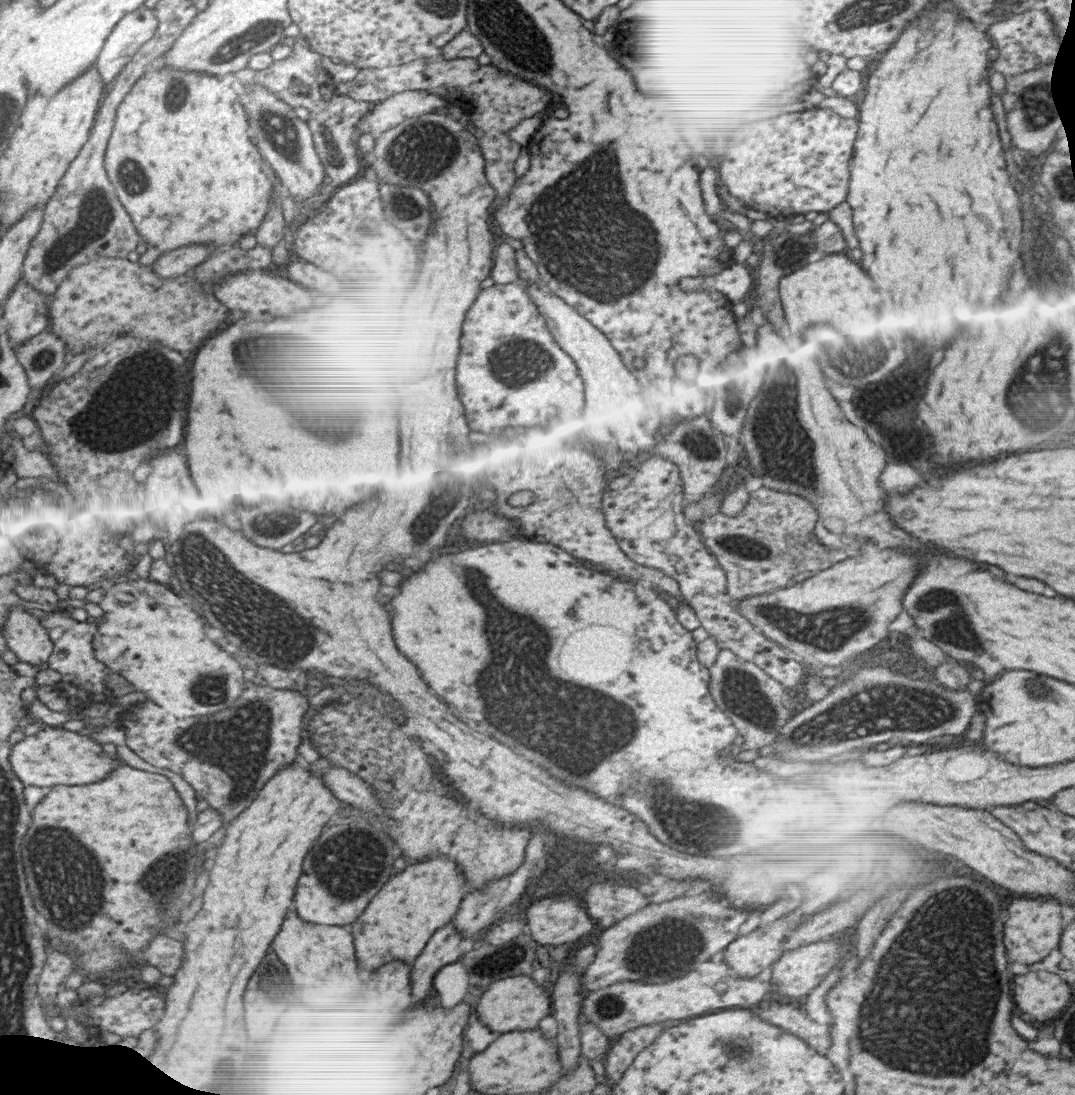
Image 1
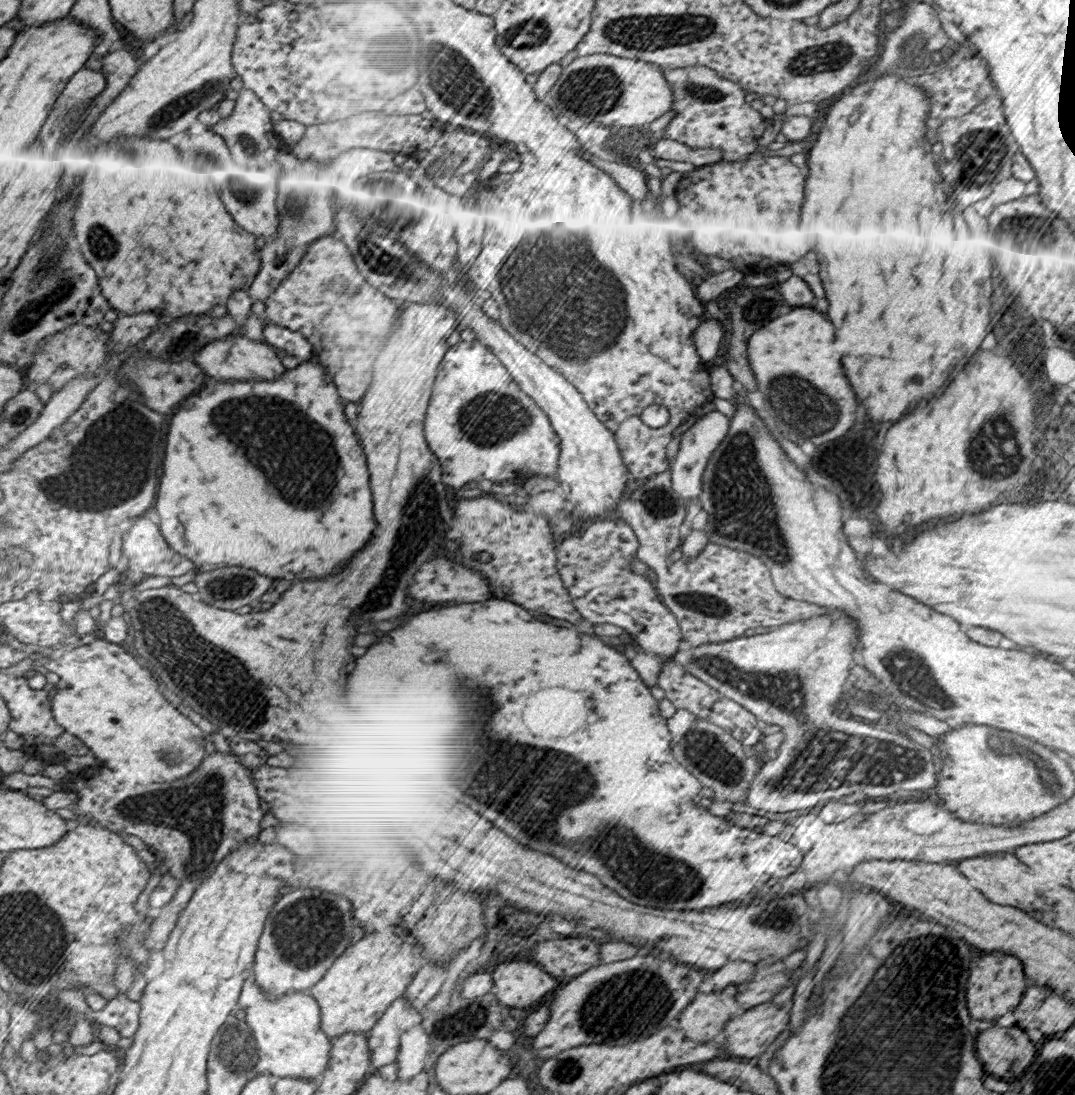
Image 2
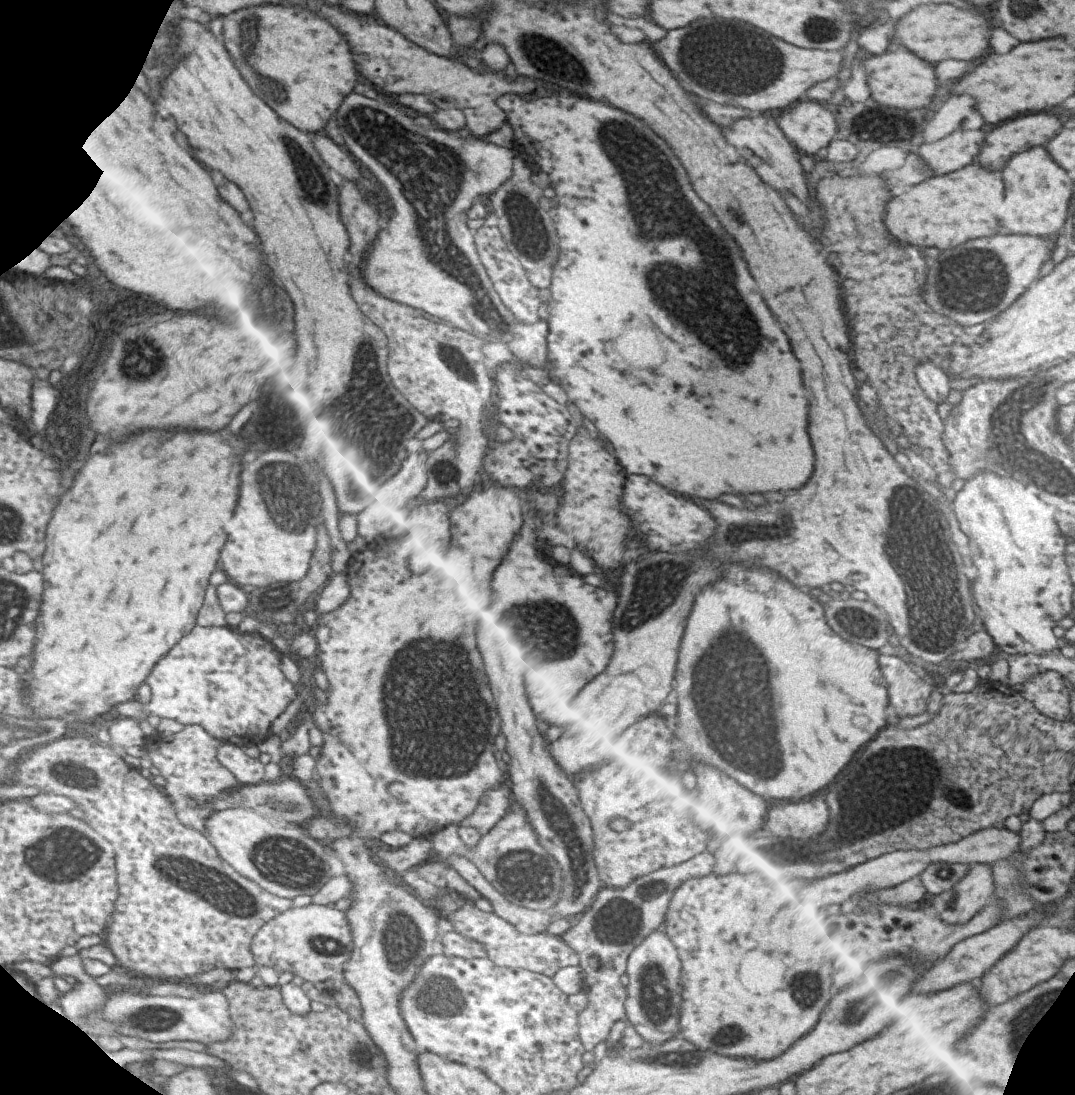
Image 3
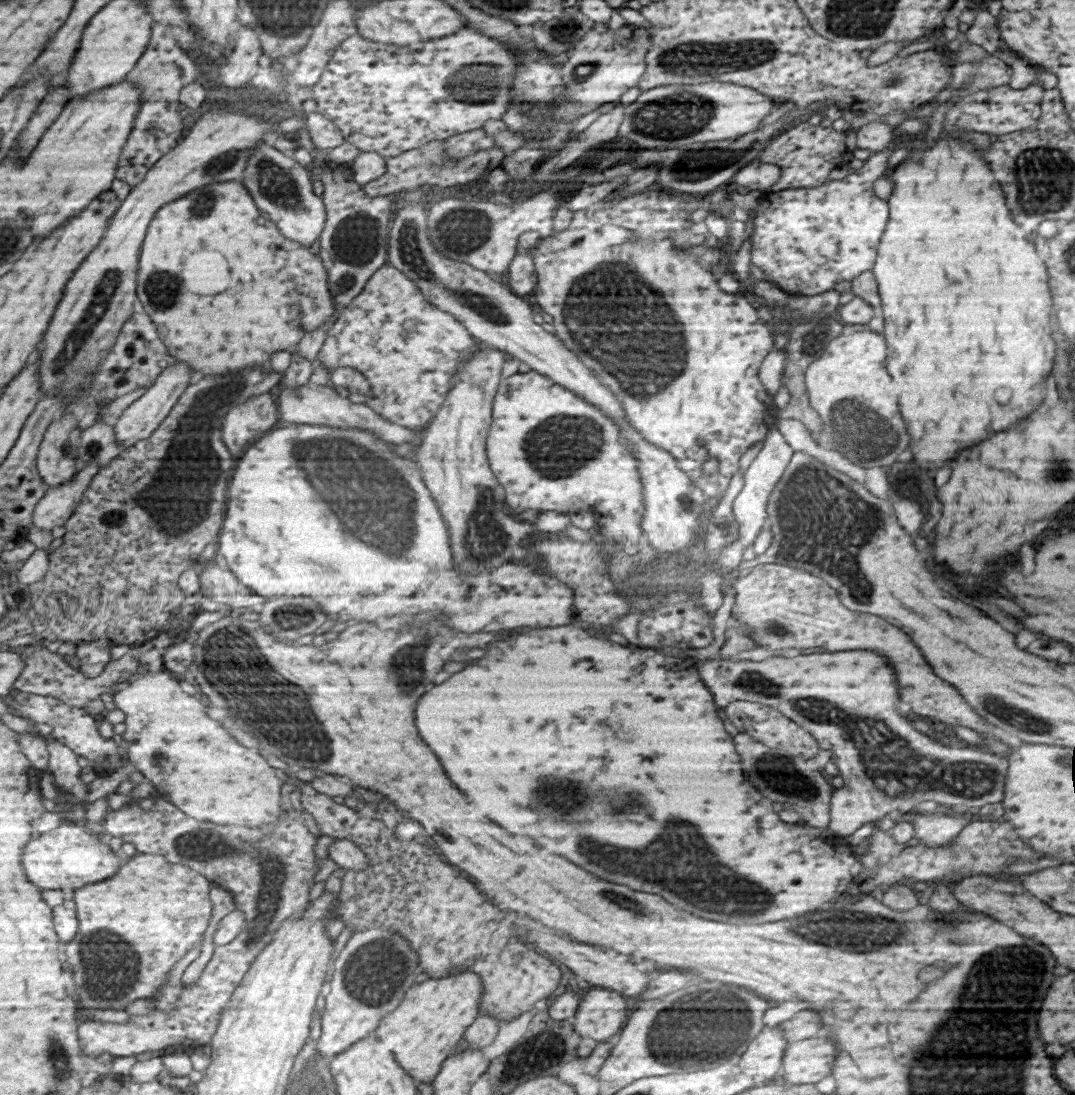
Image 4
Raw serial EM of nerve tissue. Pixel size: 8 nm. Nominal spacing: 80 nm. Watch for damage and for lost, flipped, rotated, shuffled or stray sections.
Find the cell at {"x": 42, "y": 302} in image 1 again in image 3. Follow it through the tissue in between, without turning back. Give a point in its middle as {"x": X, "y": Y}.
{"x": 972, "y": 890}

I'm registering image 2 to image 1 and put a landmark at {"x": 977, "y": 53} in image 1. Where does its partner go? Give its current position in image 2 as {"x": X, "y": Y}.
{"x": 924, "y": 101}

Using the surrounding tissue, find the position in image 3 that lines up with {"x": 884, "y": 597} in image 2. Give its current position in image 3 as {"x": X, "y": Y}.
{"x": 299, "y": 279}

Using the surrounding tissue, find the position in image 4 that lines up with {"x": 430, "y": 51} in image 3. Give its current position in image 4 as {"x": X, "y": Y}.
{"x": 959, "y": 876}

